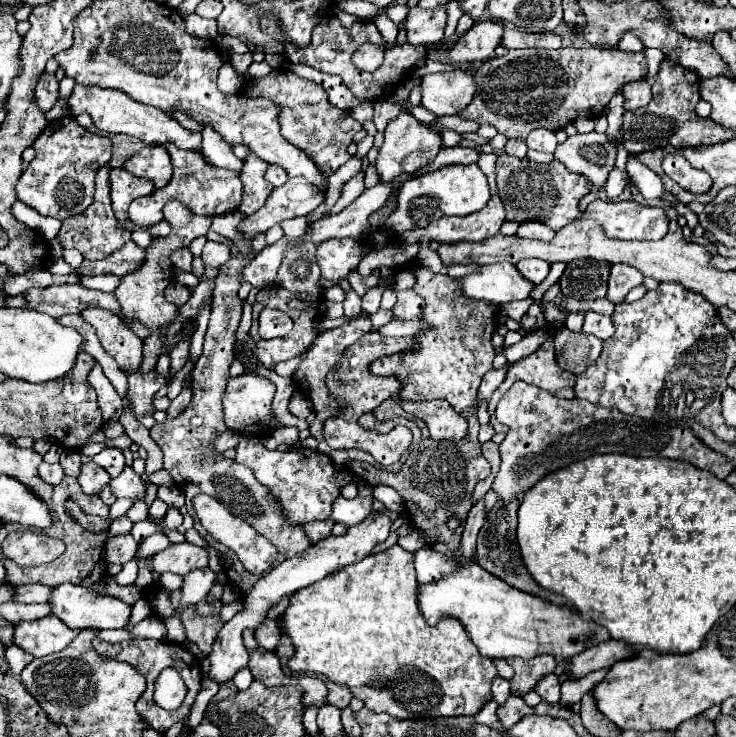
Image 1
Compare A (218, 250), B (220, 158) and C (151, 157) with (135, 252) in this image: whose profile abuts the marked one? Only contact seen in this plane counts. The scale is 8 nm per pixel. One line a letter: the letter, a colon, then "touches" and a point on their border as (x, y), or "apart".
A: apart
B: apart
C: apart

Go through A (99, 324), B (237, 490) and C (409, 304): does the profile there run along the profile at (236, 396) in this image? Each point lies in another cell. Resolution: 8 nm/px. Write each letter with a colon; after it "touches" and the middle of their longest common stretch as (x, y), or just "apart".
A: apart
B: touches (222, 405)
C: apart

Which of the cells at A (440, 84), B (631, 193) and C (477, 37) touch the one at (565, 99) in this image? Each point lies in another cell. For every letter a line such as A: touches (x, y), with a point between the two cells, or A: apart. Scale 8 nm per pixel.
A: touches (473, 94)
B: apart
C: touches (484, 60)

